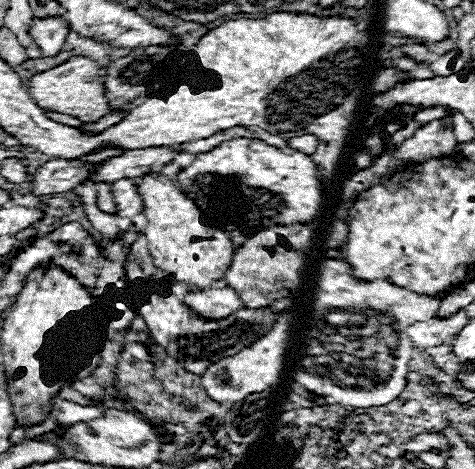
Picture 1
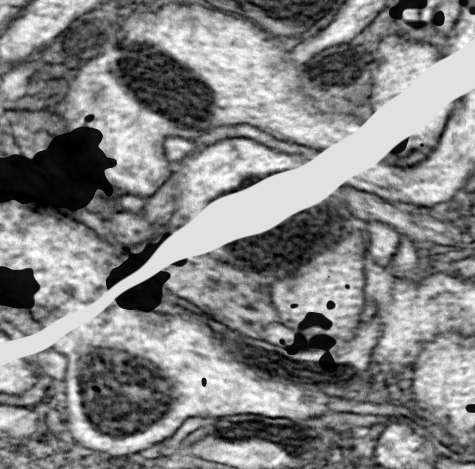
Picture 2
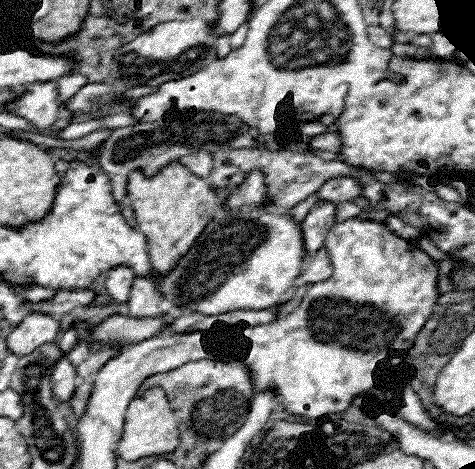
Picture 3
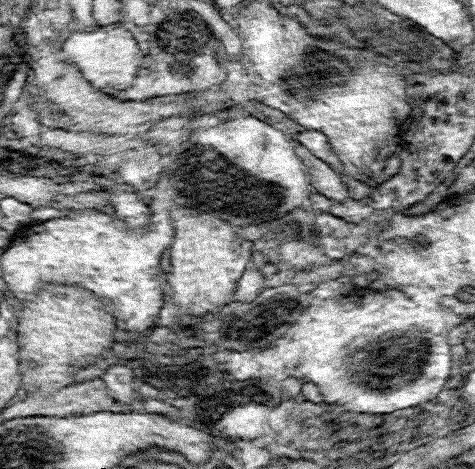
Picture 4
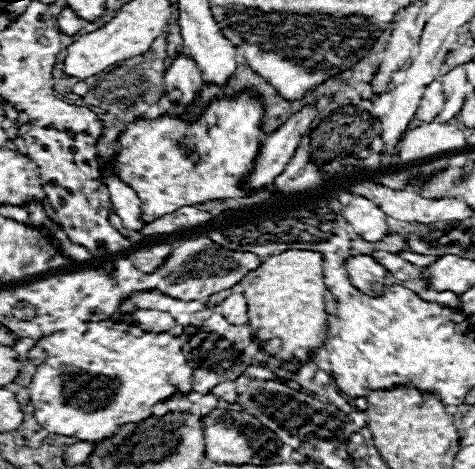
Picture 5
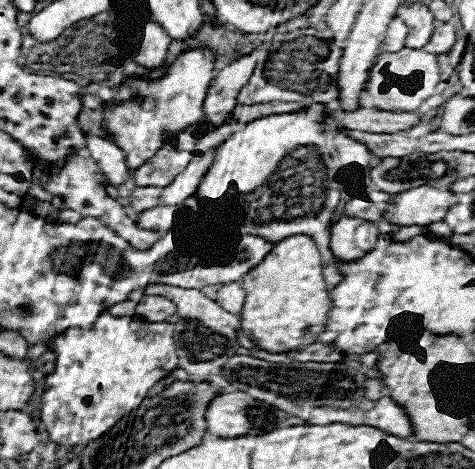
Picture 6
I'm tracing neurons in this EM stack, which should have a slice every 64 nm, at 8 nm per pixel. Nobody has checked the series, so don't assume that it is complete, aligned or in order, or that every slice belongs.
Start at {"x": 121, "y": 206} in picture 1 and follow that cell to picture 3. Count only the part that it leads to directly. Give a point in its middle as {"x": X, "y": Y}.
{"x": 144, "y": 302}

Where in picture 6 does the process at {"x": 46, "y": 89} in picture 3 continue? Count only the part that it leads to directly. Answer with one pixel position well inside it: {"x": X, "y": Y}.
{"x": 375, "y": 391}

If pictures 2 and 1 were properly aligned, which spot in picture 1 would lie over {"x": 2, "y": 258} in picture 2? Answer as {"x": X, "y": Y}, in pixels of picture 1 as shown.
{"x": 460, "y": 236}

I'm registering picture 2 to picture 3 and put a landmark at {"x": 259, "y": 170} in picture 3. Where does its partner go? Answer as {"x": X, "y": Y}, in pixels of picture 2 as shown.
{"x": 215, "y": 295}

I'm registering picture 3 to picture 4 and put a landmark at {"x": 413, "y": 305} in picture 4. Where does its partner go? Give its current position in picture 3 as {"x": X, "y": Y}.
{"x": 346, "y": 85}

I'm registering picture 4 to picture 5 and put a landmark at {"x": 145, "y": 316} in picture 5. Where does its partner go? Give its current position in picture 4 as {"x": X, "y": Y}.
{"x": 344, "y": 289}

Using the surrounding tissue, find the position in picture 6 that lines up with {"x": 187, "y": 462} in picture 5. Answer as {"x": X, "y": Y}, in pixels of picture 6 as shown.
{"x": 180, "y": 440}

